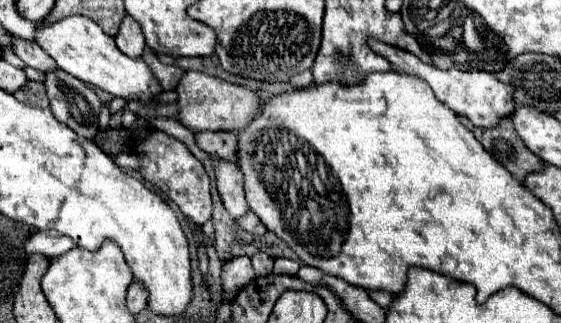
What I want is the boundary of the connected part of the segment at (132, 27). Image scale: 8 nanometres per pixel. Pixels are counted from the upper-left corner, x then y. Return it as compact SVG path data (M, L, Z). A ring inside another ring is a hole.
M124 16L120 22L120 30L116 36L116 46L130 58L140 58L144 52L144 34L140 24L132 16Z

